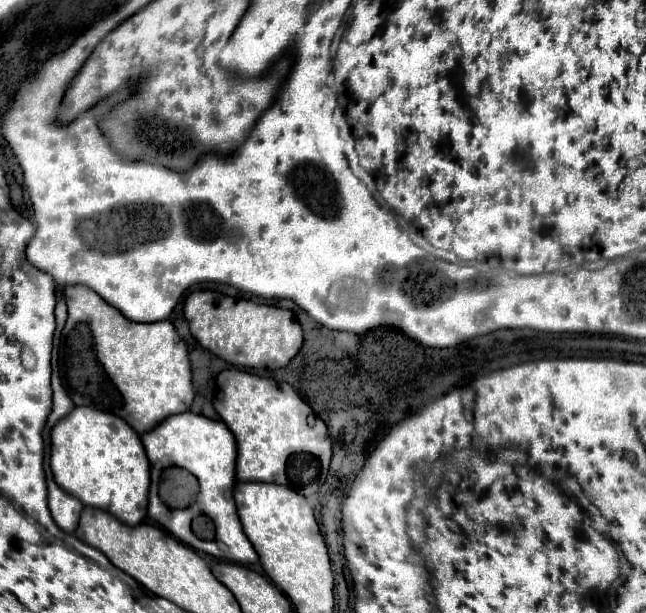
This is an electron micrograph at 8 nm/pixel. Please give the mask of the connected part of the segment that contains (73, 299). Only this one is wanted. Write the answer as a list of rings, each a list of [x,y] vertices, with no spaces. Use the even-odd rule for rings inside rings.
[[[72,285],[64,289],[66,305],[68,305],[68,319],[74,313],[76,319],[86,319],[92,329],[96,357],[98,359],[72,359],[72,371],[68,371],[70,381],[66,381],[66,389],[74,401],[74,405],[96,405],[102,411],[118,415],[124,419],[138,435],[154,429],[160,421],[168,415],[184,413],[190,409],[194,399],[192,389],[192,373],[190,373],[190,359],[184,341],[176,335],[174,325],[170,321],[156,321],[156,323],[134,323],[128,321],[120,311],[110,307],[100,295],[84,285]]]

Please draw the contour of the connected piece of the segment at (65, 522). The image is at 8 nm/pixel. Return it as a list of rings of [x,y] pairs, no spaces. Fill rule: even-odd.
[[[52,481],[48,483],[48,509],[50,509],[54,523],[62,531],[74,533],[82,507],[84,505],[76,497],[64,493],[56,483],[52,483]]]

